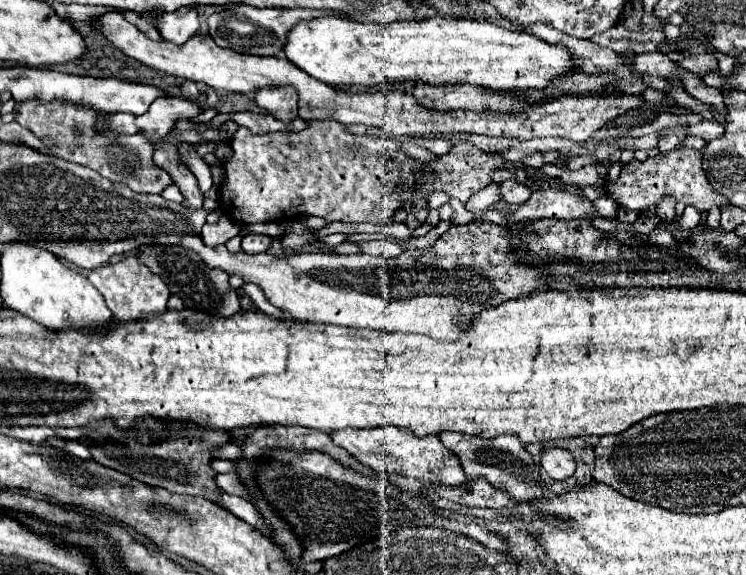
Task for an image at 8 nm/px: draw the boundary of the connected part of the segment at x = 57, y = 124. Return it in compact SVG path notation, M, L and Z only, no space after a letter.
M30 99L18 107L16 121L28 131L32 131L42 141L42 145L50 149L54 157L86 165L110 181L128 185L136 193L162 193L168 185L172 185L172 177L164 169L154 165L152 161L154 147L150 141L146 141L142 135L106 137L98 125L100 115L106 113L92 109L88 105L74 105L68 101L44 103Z

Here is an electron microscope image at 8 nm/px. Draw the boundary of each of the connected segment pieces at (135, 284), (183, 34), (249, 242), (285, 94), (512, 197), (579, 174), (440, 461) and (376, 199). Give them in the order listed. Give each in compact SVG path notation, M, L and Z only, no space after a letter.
M130 255L126 261L116 265L102 265L98 269L92 269L88 273L88 279L100 291L108 309L114 313L114 319L118 319L120 323L142 321L148 315L164 313L168 297L172 295L168 285L162 281L162 277L146 269L146 265L142 265L136 255Z
M180 7L178 13L162 15L156 21L156 27L166 41L184 45L192 35L196 35L200 31L198 13L192 11L192 7Z
M244 235L242 249L246 253L264 253L264 251L268 251L270 243L272 243L272 237L268 237L268 235Z
M260 89L254 101L282 123L292 123L298 117L298 93L294 89Z
M506 179L500 183L500 201L508 203L508 205L522 205L526 203L530 197L530 189L512 181L512 179Z
M550 163L550 165L542 165L540 173L548 175L548 177L554 177L554 179L560 179L566 185L578 185L578 187L588 187L588 185L598 185L600 187L608 179L608 167L604 167L600 163L586 165L578 171L560 169L554 163Z
M376 427L376 429L342 429L334 431L332 439L336 445L344 447L350 455L354 455L362 465L382 471L382 473L396 473L404 477L414 477L422 483L438 483L458 487L468 483L462 465L450 449L446 449L436 435L416 437L410 429L398 427Z
M310 121L302 133L266 133L254 135L246 127L238 127L230 139L232 157L224 165L226 179L220 189L222 211L236 223L264 223L280 219L296 219L302 216L314 216L326 219L330 223L390 223L394 213L406 205L412 205L420 199L426 199L430 191L444 191L450 197L466 203L470 195L484 189L490 183L490 173L502 169L504 159L482 153L470 143L454 143L454 149L440 157L428 167L434 169L434 177L428 177L422 171L422 163L412 161L398 147L396 139L376 139L368 135L354 135L344 129L344 125L334 121Z

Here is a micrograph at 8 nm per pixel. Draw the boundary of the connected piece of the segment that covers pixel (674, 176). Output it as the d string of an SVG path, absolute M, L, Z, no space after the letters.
M680 147L670 153L658 153L656 157L648 157L646 161L632 159L622 165L622 171L616 181L606 181L606 193L624 209L642 213L652 205L658 205L662 197L674 197L682 205L692 205L698 209L700 215L708 215L712 207L728 207L730 201L722 197L706 179L702 169L702 153L696 149Z

